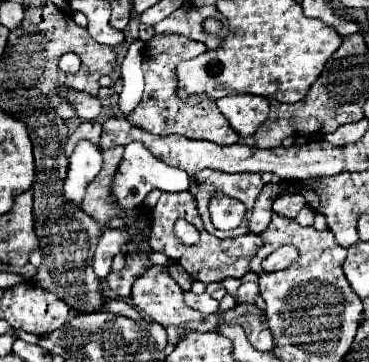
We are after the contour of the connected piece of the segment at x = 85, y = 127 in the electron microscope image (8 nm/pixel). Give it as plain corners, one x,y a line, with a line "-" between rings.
81,122
77,126
77,130
69,136
67,144
65,144
65,156
69,158
75,150
75,146
79,144
79,140
89,140
91,144
99,144
99,136
101,136
101,124
99,122

